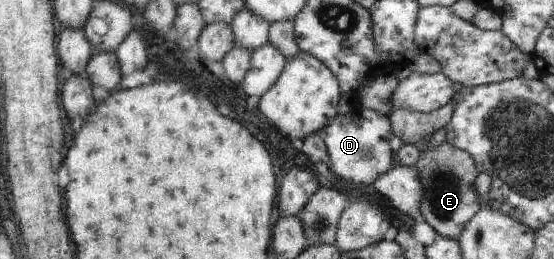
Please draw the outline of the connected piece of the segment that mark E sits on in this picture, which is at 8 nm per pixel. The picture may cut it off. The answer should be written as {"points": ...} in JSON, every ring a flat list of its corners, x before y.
{"points":[[445,140,432,148,418,150,418,160,412,168,418,174,422,190,418,215,436,234,458,241,458,234,462,232,466,222,481,208,480,197,473,187,477,176,474,160,466,152,450,146,450,142]]}

